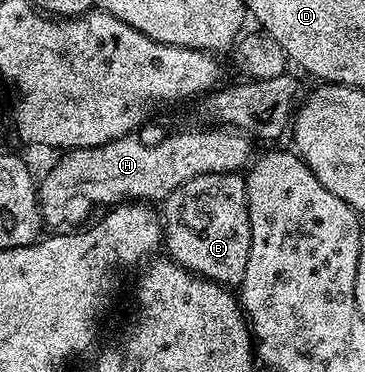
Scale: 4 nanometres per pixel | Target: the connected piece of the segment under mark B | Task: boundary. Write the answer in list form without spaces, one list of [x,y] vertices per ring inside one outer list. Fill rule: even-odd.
[[[206,173],[189,179],[189,183],[181,183],[181,187],[161,203],[161,241],[171,252],[168,253],[170,260],[182,269],[224,287],[238,286],[245,275],[245,263],[249,263],[251,246],[246,180],[239,173]]]

